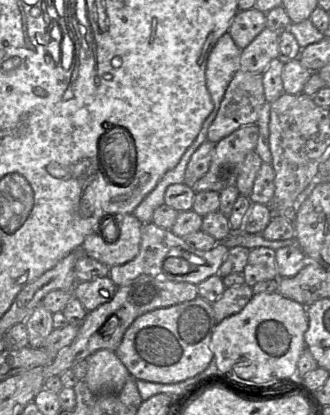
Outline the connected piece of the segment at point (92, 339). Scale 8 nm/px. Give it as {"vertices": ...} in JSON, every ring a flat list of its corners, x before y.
{"vertices":[[141,275,129,285,118,287,111,301,87,313,73,342,68,347,61,349,55,359,43,367,44,379,60,376,65,370,71,369,75,363,87,359,98,350,115,352,122,341,124,333,139,316,158,308,194,300,198,296,198,287,195,284,158,280,148,275]]}

